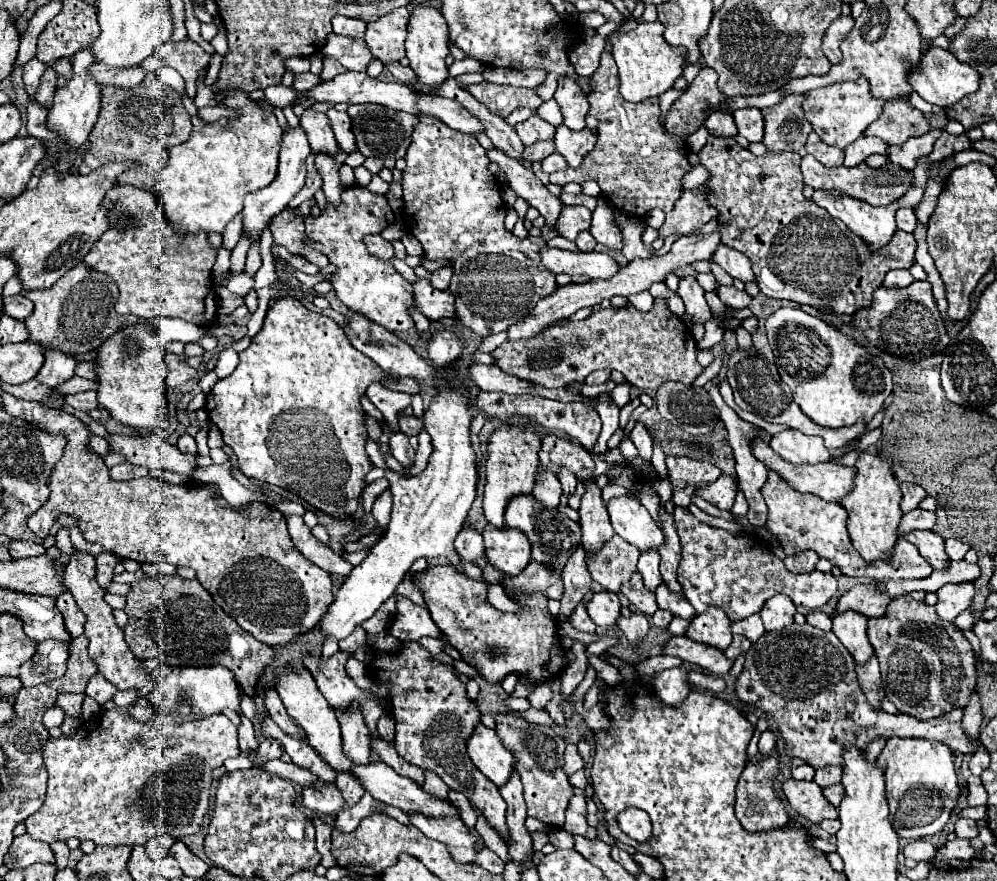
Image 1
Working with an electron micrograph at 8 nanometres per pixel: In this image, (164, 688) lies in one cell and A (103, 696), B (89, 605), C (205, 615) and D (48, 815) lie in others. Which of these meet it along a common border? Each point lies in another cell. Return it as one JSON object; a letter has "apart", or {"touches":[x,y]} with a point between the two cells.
{"A":"apart","B":{"touches":[153,686]},"C":{"touches":[204,666]},"D":{"touches":[187,718]}}

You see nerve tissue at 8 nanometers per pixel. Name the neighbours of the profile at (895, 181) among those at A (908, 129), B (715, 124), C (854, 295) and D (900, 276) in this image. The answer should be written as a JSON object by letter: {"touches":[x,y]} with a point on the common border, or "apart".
{"A":"apart","B":"apart","C":{"touches":[800,171]},"D":"apart"}

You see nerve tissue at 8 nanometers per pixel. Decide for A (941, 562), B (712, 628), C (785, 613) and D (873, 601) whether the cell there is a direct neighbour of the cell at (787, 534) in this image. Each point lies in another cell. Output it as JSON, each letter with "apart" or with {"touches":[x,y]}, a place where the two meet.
{"A":{"touches":[918,551]},"B":"apart","C":"apart","D":{"touches":[870,580]}}

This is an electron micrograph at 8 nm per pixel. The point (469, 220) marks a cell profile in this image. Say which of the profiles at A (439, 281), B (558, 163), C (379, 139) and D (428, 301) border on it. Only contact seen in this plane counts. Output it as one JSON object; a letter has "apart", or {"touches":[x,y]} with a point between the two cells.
{"A":{"touches":[451,277]},"B":"apart","C":{"touches":[410,136]},"D":{"touches":[454,302]}}

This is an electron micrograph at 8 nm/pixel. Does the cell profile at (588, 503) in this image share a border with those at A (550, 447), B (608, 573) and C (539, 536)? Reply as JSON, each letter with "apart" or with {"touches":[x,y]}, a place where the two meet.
{"A":{"touches":[583,470]},"B":{"touches":[602,545]},"C":{"touches":[580,531]}}

